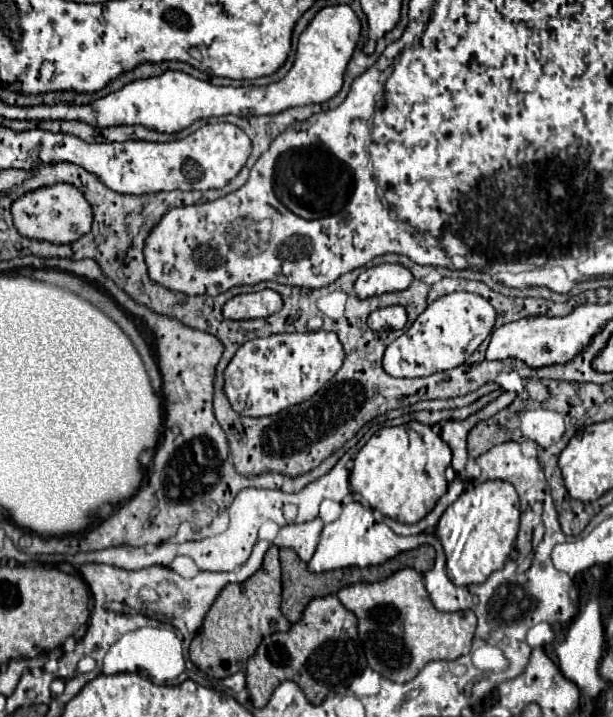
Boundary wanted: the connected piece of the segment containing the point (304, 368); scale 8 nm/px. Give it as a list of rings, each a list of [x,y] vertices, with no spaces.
[[[306,331],[306,333],[276,333],[264,339],[246,341],[228,367],[224,369],[224,393],[232,405],[232,409],[246,417],[264,417],[276,415],[286,407],[298,405],[310,399],[326,381],[330,381],[336,371],[342,367],[344,351],[338,341],[338,335],[332,331]]]

